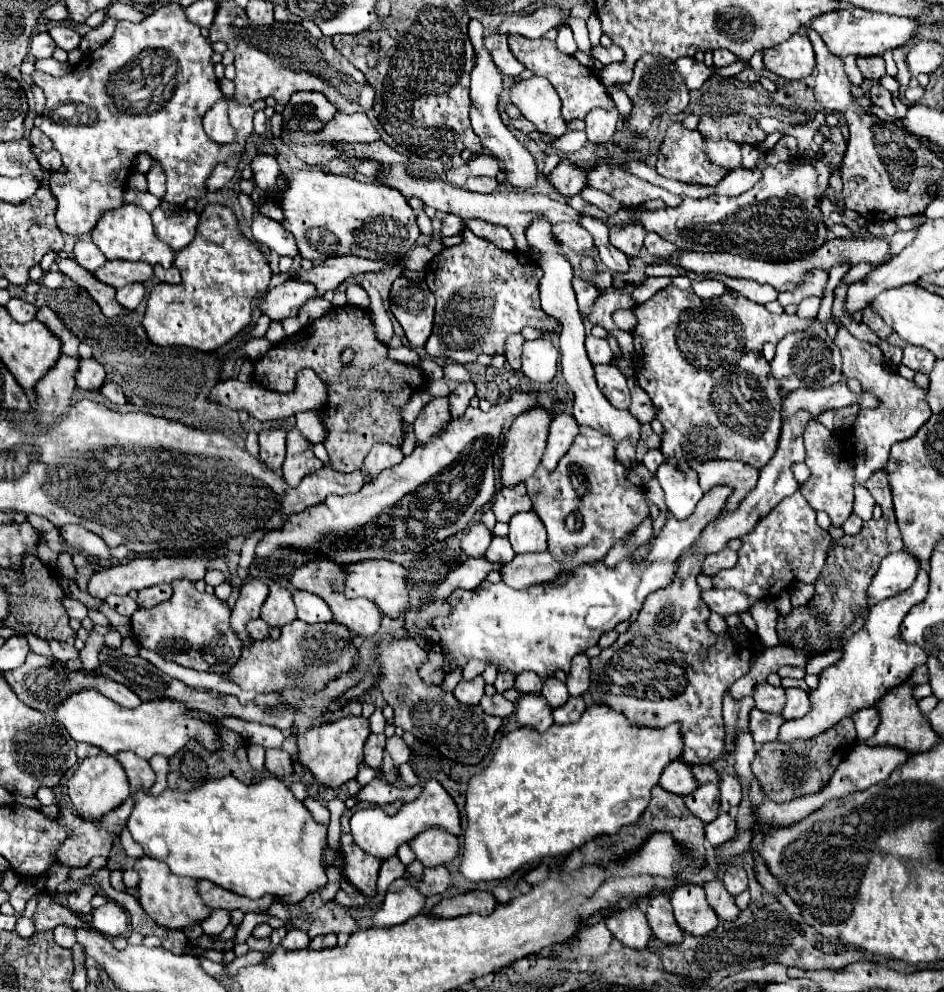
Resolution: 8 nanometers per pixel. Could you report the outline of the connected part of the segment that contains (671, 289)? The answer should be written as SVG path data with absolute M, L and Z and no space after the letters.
M666 286L664 290L656 292L650 300L646 300L644 304L638 304L634 308L636 312L636 318L638 318L638 324L634 328L634 370L636 370L636 378L638 378L638 384L646 390L646 394L652 398L654 406L656 406L656 418L662 422L664 426L664 436L662 436L662 454L666 458L672 458L672 456L682 456L682 458L692 458L692 460L714 460L714 458L730 458L730 460L744 460L748 464L752 464L754 468L762 468L776 452L778 448L778 440L780 440L780 430L782 430L782 418L780 418L780 402L782 402L782 396L780 396L780 386L776 384L776 380L772 380L772 374L770 374L770 366L768 362L764 360L762 356L762 346L766 342L778 342L782 340L786 334L790 332L802 332L806 328L812 326L812 318L800 318L798 314L790 316L790 314L780 314L780 316L774 316L770 314L762 304L756 304L744 296L738 296L736 292L726 292L722 296L716 296L716 298L698 298L692 290L680 290L676 286Z

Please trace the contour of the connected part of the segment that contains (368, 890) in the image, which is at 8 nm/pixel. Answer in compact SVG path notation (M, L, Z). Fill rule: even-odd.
M344 812L344 816L342 816L342 836L340 836L340 850L344 854L344 858L342 858L344 876L358 892L362 892L364 896L374 896L376 894L378 870L382 866L382 860L362 852L352 842L350 828L348 828L348 818L350 818L350 812Z

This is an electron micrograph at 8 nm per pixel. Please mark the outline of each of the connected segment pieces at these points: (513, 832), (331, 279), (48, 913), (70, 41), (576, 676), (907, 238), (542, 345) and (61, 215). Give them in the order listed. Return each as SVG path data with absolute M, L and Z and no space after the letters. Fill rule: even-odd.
M596 704L578 722L568 726L552 724L544 734L532 732L532 728L508 732L500 740L490 764L468 780L468 826L464 832L460 874L468 882L502 880L524 866L568 856L590 840L636 822L648 806L650 790L658 784L660 772L680 756L680 748L682 740L676 724L666 728L636 728L628 724L624 714Z
M332 256L332 258L324 260L322 264L314 266L312 270L300 268L296 272L296 278L310 280L312 284L316 284L320 294L326 294L330 290L336 290L350 276L388 270L392 266L394 264L388 264L382 260L366 260L366 258L358 258L358 256Z
M44 890L36 894L36 900L38 900L38 906L36 906L36 912L32 916L32 922L34 922L34 928L36 932L44 932L44 930L54 930L58 924L66 922L70 924L72 928L80 928L80 924L86 924L80 916L76 916L74 912L70 912L68 908L60 906L50 894L46 894Z
M54 26L54 28L48 30L48 34L56 42L56 46L66 50L66 52L78 48L78 44L80 44L80 34L76 30L68 28L68 26Z
M580 654L572 660L572 670L568 672L568 680L566 680L570 696L582 696L588 690L588 676L590 676L588 656Z
M908 230L908 232L896 232L890 240L890 256L898 254L904 246L908 246L912 242L912 238L916 238L916 230Z
M530 340L524 342L522 350L522 372L534 382L550 382L558 370L558 348L546 340Z
M170 2L142 22L134 24L128 20L118 22L114 36L96 52L90 52L84 56L84 60L68 74L56 78L44 72L34 72L32 80L36 86L42 88L46 96L46 108L42 114L40 130L50 136L54 142L54 148L60 152L62 166L60 170L50 174L50 188L58 200L56 210L56 222L58 228L66 234L80 236L86 232L92 232L102 212L110 208L120 208L124 204L124 186L132 168L132 162L138 154L148 152L156 164L160 164L166 172L166 194L164 202L182 206L188 198L200 200L206 196L206 180L212 176L214 166L220 162L226 162L228 158L236 158L244 154L246 138L254 132L252 118L254 108L252 106L238 106L228 104L228 113L231 126L237 132L238 144L226 144L216 146L212 142L204 128L202 128L202 116L204 112L222 98L222 92L218 88L218 80L214 76L214 66L210 62L212 48L210 42L200 34L200 26L192 24L184 8L176 2ZM80 106L94 106L92 112L84 114L86 108ZM82 116L90 116L94 124L82 124Z

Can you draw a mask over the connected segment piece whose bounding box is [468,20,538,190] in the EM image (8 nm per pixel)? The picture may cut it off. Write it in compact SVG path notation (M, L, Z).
M470 20L468 36L470 36L474 52L476 52L476 66L470 72L470 78L472 78L472 84L470 84L470 100L472 100L470 120L472 120L472 128L474 128L476 136L482 140L482 146L488 148L488 152L492 156L496 156L504 164L502 172L496 176L496 180L500 184L510 184L510 186L514 186L518 190L536 188L538 168L536 168L534 156L522 146L522 142L516 140L514 132L500 118L498 102L500 102L500 94L504 92L504 80L502 80L502 74L500 74L498 66L492 62L490 50L484 46L484 26L482 26L480 20Z

